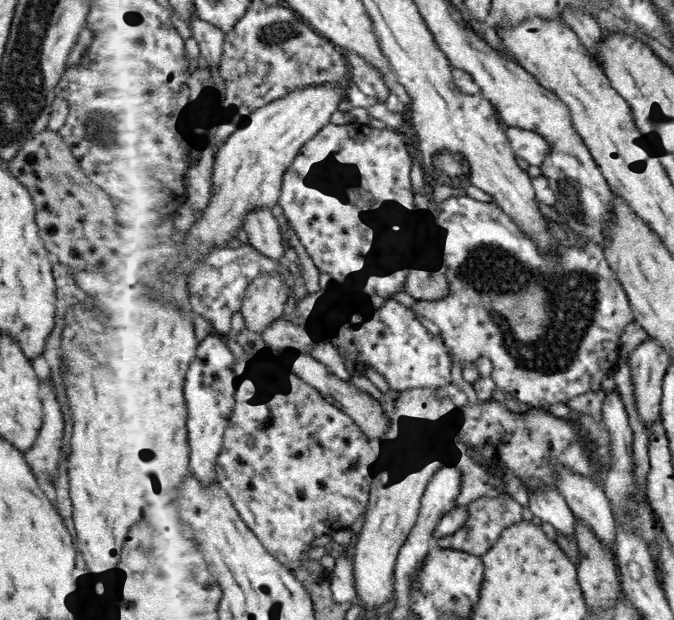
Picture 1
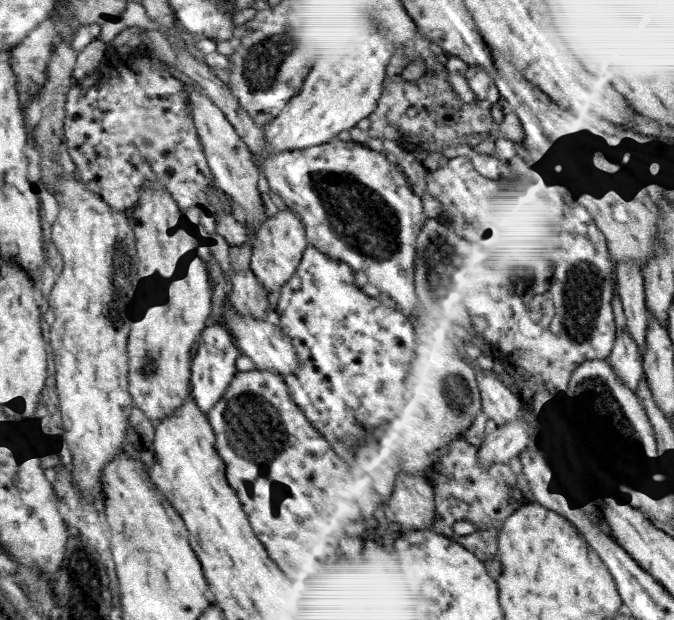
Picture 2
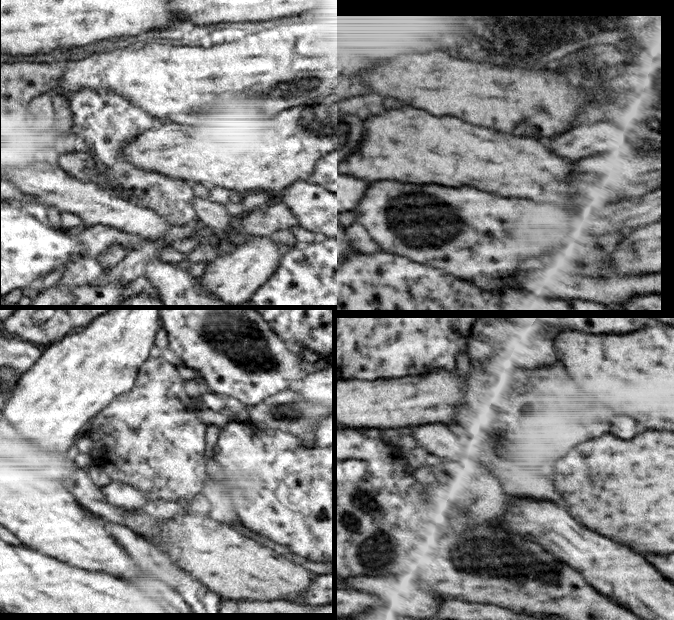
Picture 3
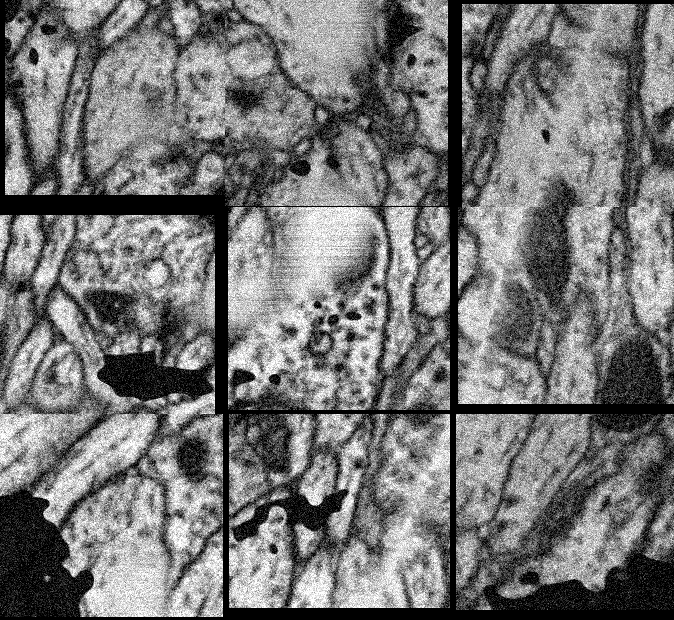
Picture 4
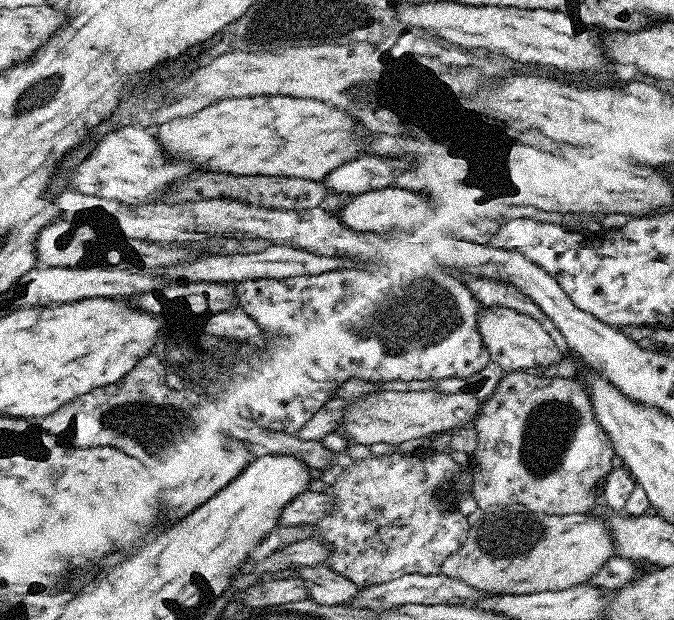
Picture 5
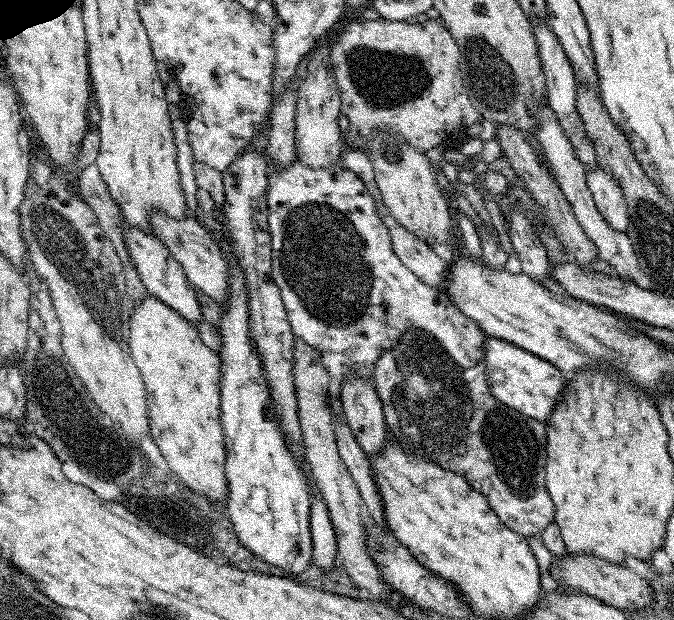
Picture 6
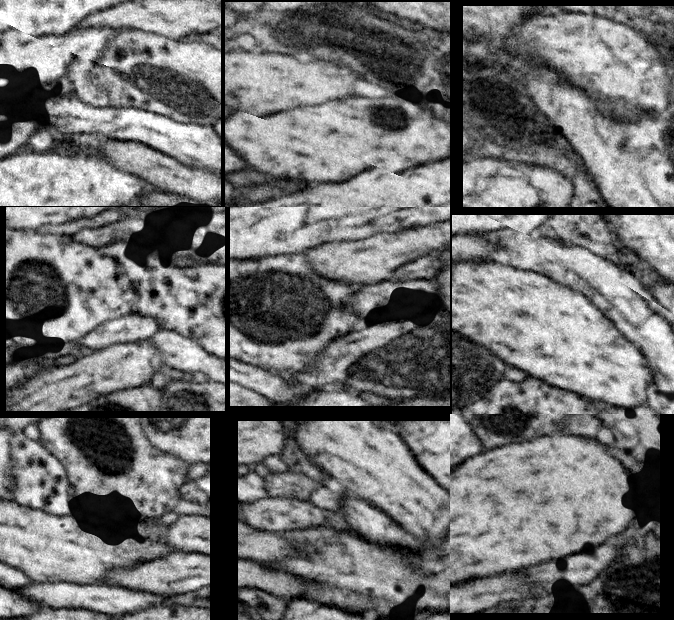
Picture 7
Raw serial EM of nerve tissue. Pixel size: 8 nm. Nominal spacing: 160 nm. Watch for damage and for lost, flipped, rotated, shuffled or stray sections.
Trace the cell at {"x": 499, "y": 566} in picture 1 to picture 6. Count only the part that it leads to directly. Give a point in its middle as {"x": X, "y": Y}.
{"x": 607, "y": 466}

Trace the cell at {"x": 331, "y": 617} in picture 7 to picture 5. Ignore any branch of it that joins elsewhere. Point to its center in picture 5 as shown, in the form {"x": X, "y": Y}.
{"x": 326, "y": 586}

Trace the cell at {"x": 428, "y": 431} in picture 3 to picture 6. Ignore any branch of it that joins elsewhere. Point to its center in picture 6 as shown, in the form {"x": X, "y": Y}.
{"x": 418, "y": 255}

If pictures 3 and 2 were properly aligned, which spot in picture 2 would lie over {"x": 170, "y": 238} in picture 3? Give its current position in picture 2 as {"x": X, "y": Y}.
{"x": 241, "y": 161}

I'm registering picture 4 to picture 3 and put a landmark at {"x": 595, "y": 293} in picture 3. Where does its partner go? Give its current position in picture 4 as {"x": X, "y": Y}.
{"x": 327, "y": 568}

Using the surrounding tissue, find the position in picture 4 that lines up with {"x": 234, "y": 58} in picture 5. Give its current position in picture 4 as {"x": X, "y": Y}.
{"x": 571, "y": 438}

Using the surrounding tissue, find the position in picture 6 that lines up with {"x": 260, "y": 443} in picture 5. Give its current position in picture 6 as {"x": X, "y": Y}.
{"x": 496, "y": 351}

